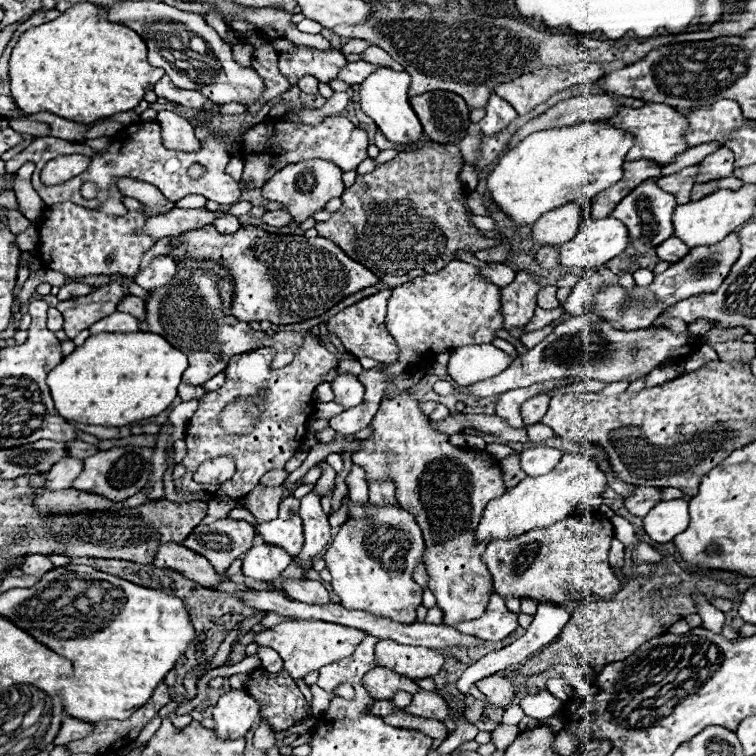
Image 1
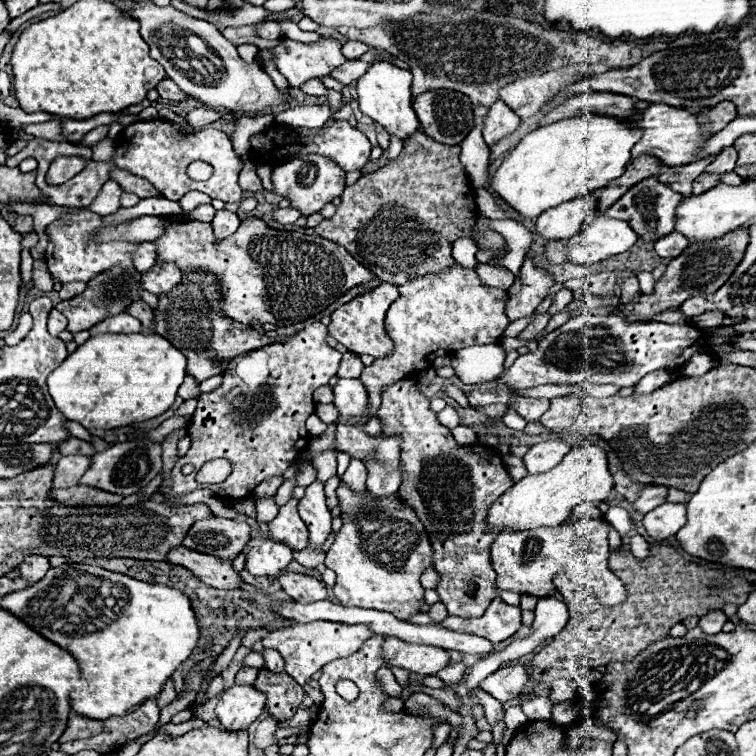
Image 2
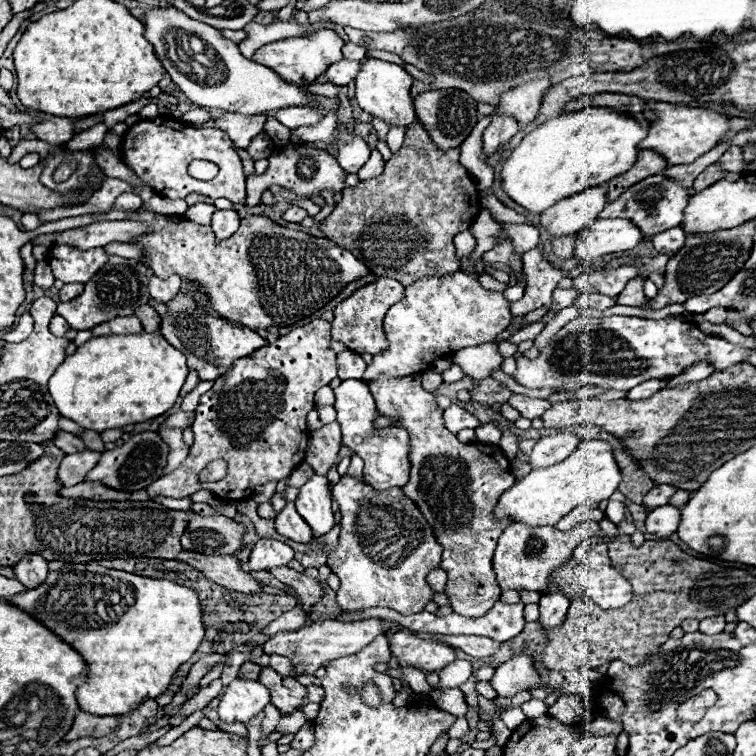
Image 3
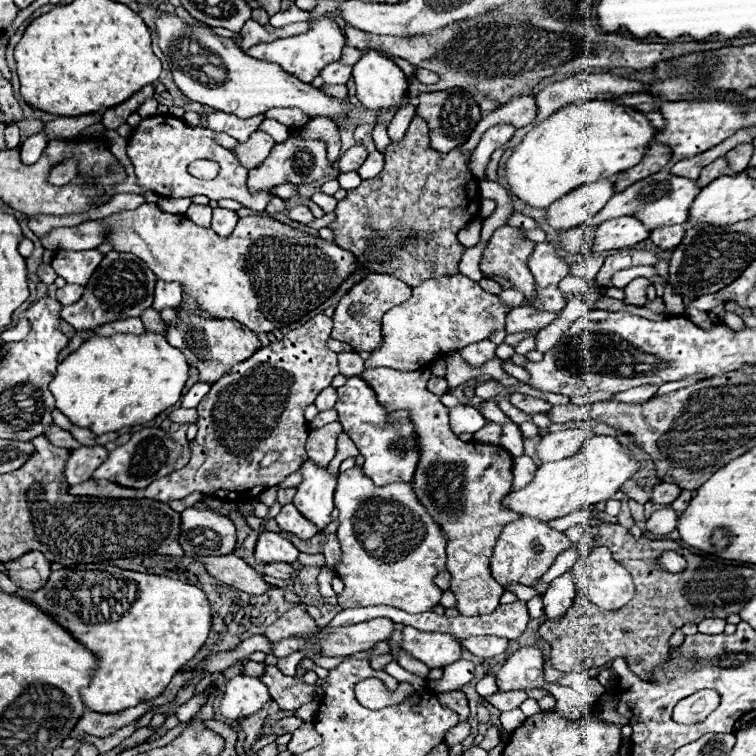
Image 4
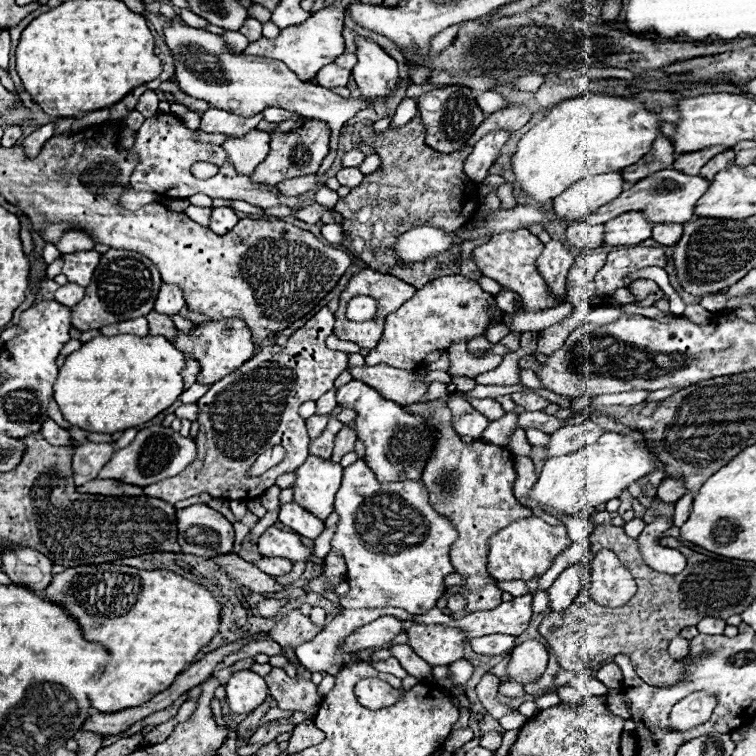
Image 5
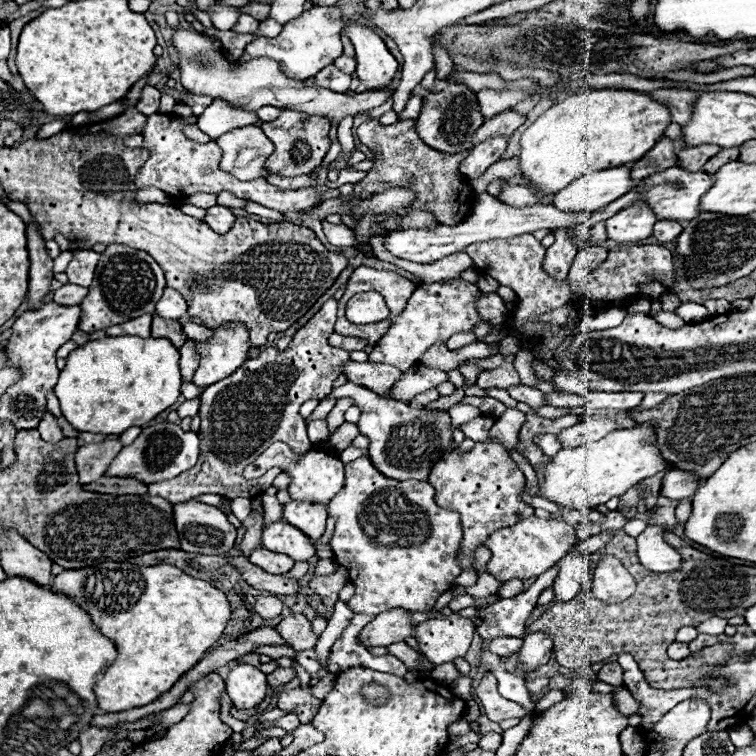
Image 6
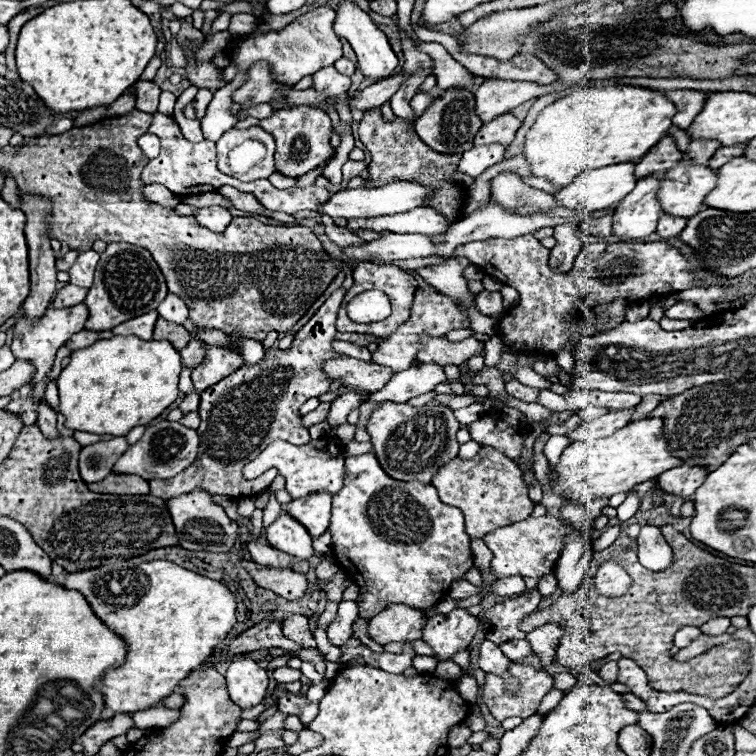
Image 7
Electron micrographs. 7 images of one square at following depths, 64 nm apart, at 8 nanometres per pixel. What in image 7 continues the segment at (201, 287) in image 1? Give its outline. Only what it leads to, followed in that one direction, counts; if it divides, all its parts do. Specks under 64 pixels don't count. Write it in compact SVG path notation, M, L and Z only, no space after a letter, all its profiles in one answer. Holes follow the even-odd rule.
M208 346L206 360L198 364L192 372L192 382L198 392L204 392L206 388L218 384L222 378L230 376L238 368L242 368L242 358L234 350L224 350L216 346Z

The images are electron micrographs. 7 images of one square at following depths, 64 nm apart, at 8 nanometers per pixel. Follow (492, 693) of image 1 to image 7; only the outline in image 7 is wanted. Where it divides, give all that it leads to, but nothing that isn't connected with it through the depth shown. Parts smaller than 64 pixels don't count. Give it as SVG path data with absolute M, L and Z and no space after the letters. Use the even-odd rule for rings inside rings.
M548 622L532 632L528 632L526 640L532 644L536 656L540 658L542 664L552 664L554 660L554 652L558 646L558 640L564 636L564 630L560 624L556 622Z

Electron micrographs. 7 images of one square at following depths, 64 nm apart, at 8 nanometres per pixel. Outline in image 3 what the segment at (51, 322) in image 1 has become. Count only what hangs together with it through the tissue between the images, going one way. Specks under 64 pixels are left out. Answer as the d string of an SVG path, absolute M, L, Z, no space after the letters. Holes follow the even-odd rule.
M55 314L52 318L49 328L50 331L58 337L63 337L65 332L70 330L70 326L66 320L58 314Z

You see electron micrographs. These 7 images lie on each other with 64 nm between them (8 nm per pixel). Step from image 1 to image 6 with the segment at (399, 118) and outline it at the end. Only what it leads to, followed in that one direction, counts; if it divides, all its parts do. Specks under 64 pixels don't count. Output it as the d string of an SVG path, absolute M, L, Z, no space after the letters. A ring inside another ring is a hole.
M344 18L342 32L350 38L356 50L356 76L366 88L384 88L390 86L398 62L386 48L384 40L360 18Z

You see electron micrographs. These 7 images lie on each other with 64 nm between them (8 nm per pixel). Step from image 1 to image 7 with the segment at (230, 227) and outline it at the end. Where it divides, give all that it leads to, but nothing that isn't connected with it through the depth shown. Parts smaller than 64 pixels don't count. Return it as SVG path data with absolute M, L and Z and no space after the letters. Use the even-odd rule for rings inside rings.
M222 206L198 208L196 214L194 214L194 218L196 218L196 222L198 222L200 226L206 226L206 228L212 230L212 232L222 232L222 230L226 230L226 226L228 226L230 220L232 220L230 212L228 212L226 208L222 208Z

